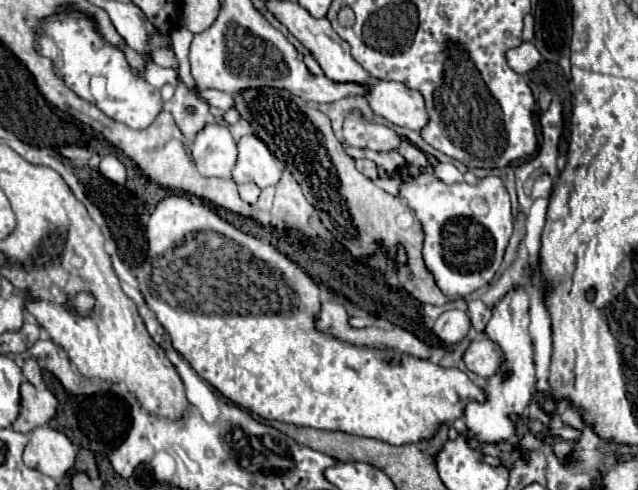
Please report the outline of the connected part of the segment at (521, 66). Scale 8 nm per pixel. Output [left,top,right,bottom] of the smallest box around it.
[506,43,542,73]

